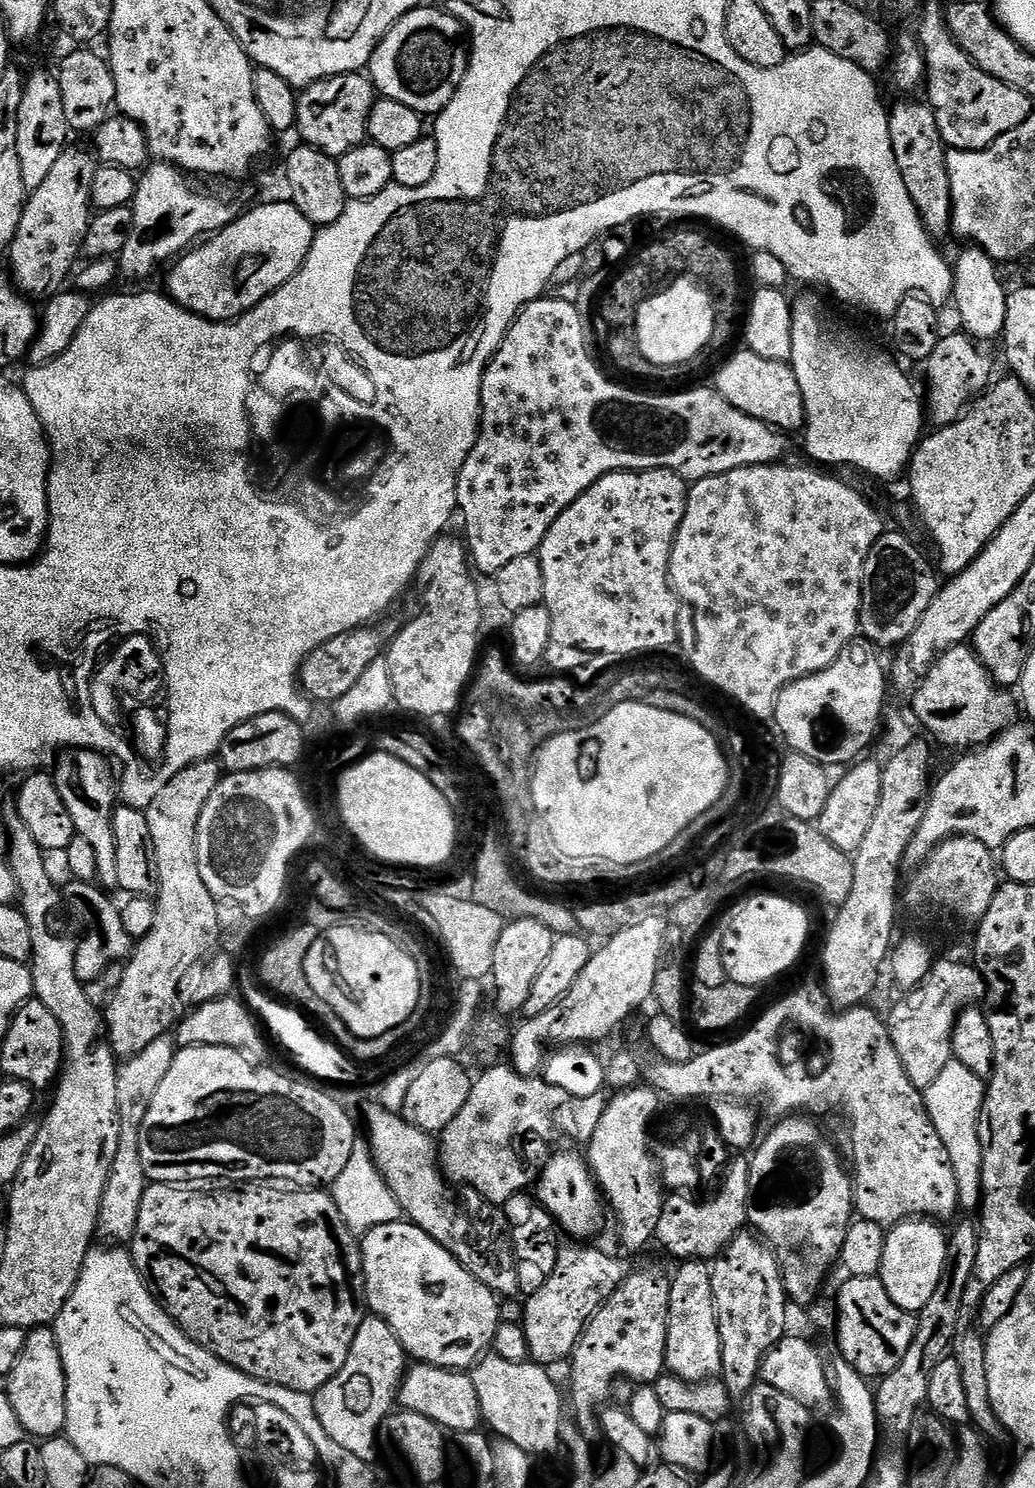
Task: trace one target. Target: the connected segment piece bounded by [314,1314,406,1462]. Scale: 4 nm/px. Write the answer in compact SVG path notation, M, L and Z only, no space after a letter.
M365 1315L354 1338L354 1346L350 1346L346 1366L342 1366L342 1370L314 1394L318 1422L322 1422L322 1430L326 1430L342 1450L350 1450L350 1454L363 1460L375 1461L380 1423L393 1411L406 1371L404 1360L404 1348L388 1323L377 1316Z

